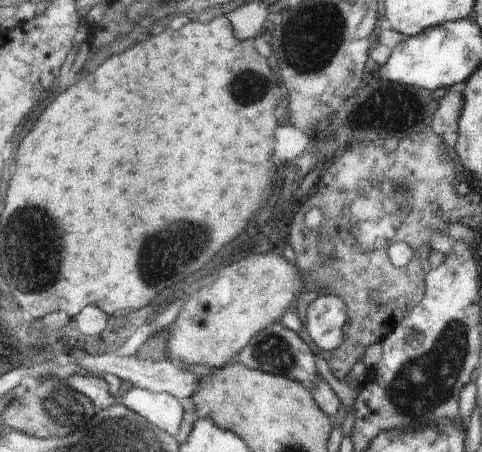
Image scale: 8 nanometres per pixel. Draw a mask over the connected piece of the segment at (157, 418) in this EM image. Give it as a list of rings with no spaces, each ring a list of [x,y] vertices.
[[[132,387],[121,399],[126,408],[134,409],[146,417],[153,425],[160,427],[170,436],[178,434],[184,408],[177,398],[166,393],[148,392],[140,387]]]

